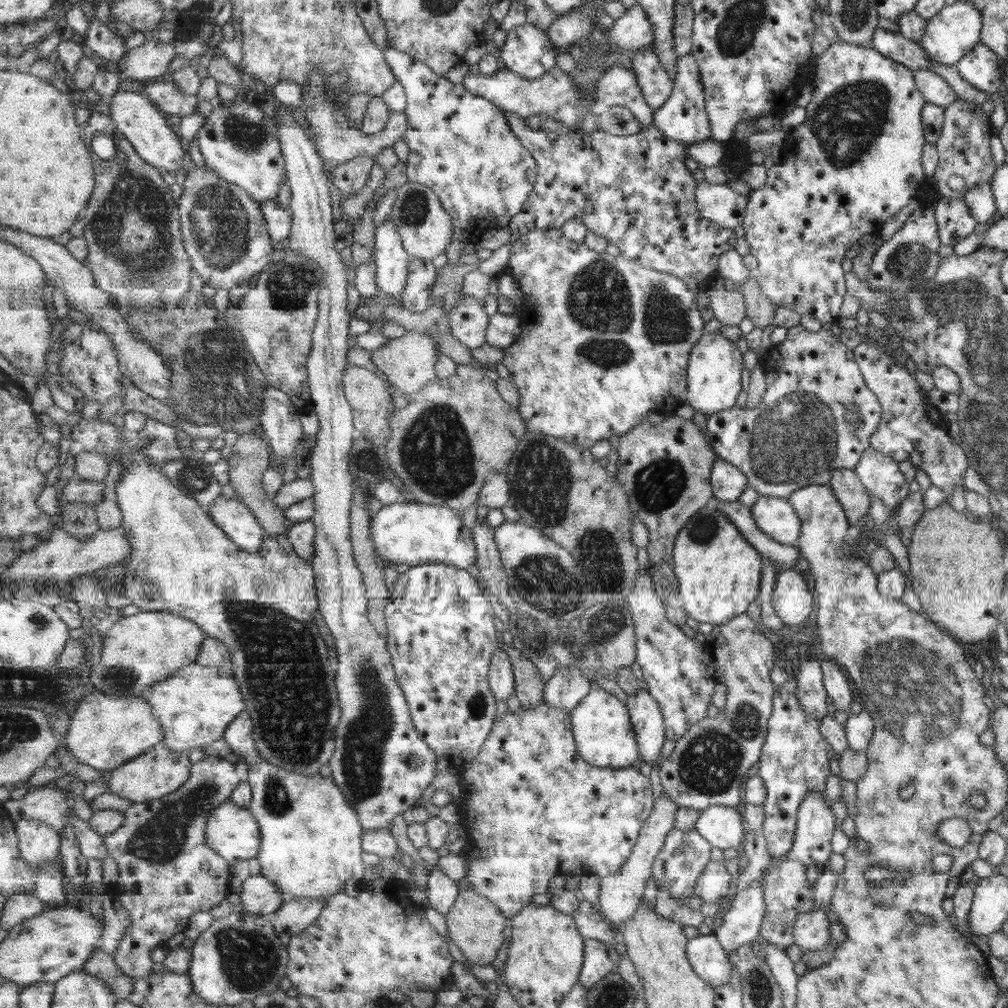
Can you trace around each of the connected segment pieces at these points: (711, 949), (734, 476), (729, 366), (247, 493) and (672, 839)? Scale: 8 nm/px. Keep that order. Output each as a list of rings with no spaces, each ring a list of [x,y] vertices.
[[[712,933],[689,940],[688,959],[707,984],[719,986],[729,980],[733,966]]]
[[[717,459],[710,468],[710,484],[714,498],[722,503],[738,501],[743,488],[748,484],[745,475],[731,464]]]
[[[719,332],[704,334],[690,354],[686,403],[707,416],[731,408],[735,404],[737,392],[741,390],[739,372],[741,352],[735,348],[735,344],[725,340]]]
[[[243,433],[238,436],[228,459],[231,464],[229,469],[230,483],[235,487],[238,498],[251,509],[251,512],[254,512],[257,520],[269,535],[287,535],[290,528],[284,510],[273,502],[271,496],[263,488],[263,475],[270,468],[271,452],[272,447],[266,437],[261,438],[255,433]]]
[[[674,828],[667,835],[664,847],[655,859],[653,872],[660,890],[667,890],[676,898],[689,898],[696,892],[696,884],[709,861],[712,846],[695,828],[688,831]]]

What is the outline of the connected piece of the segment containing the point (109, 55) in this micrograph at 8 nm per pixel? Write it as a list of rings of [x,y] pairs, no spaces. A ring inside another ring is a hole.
[[[94,16],[84,38],[85,44],[99,57],[105,58],[107,61],[119,62],[129,50],[125,47],[125,38],[111,32],[106,25],[100,24]]]

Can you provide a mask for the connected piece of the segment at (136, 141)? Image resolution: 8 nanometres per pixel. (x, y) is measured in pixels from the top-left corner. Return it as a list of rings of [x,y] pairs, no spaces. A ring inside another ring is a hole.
[[[119,91],[110,99],[110,114],[115,119],[115,124],[118,124],[119,130],[131,141],[139,156],[143,157],[149,164],[158,168],[163,176],[167,172],[178,174],[183,172],[181,166],[185,164],[186,159],[183,157],[183,148],[181,148],[181,138],[175,128],[167,123],[168,116],[159,110],[152,100],[145,94],[139,95],[130,91]]]

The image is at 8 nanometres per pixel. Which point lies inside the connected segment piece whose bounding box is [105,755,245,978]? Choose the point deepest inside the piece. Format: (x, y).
(168, 871)

